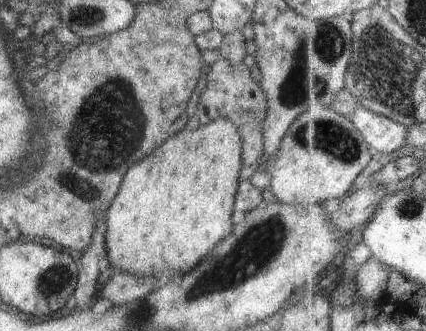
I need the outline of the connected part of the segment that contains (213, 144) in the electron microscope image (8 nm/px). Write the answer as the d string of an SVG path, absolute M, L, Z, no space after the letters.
M225 117L213 118L193 131L177 131L155 151L127 169L111 205L105 211L107 263L119 271L145 277L161 275L165 269L193 269L231 231L229 215L242 166L241 148L235 126Z

